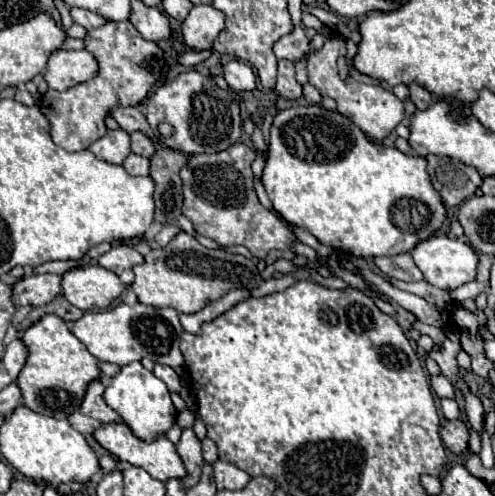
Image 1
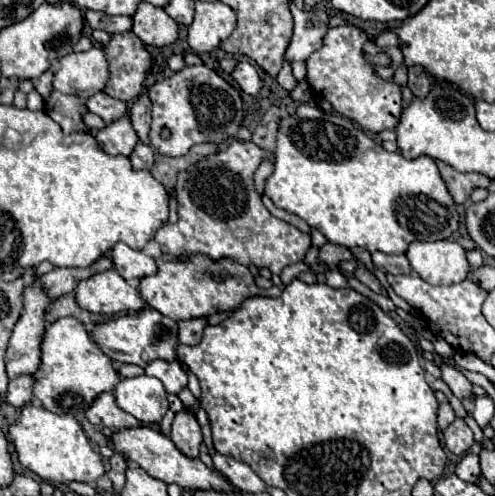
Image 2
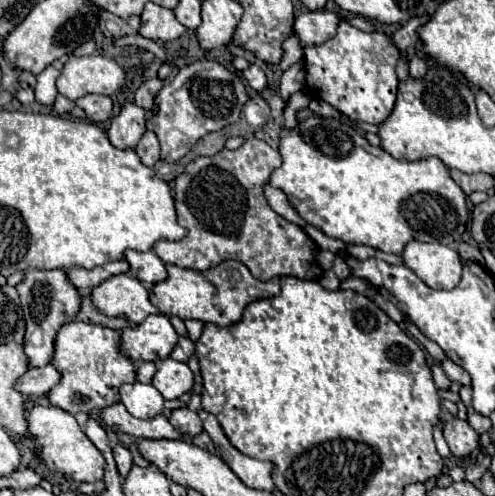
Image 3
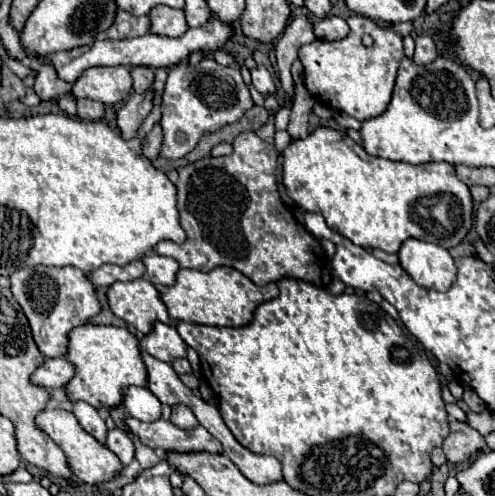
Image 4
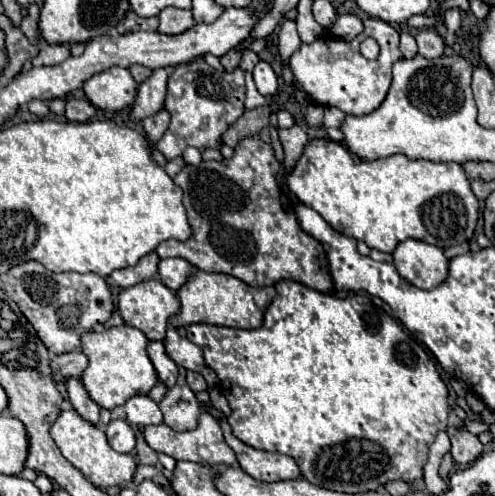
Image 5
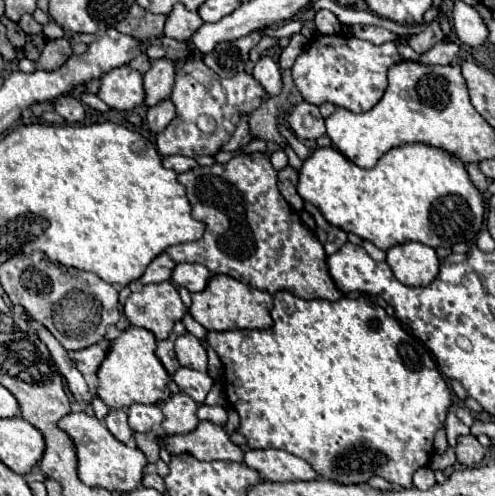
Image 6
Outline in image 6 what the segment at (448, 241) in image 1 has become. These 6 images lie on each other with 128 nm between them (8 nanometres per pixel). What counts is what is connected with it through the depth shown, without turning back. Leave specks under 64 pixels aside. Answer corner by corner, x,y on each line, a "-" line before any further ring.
404,242
386,252
394,276
406,286
428,286
440,272
436,250
420,242

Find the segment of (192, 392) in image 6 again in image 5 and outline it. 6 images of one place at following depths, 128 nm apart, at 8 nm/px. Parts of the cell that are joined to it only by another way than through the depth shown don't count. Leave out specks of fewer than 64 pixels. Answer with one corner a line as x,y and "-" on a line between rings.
188,370
186,382
188,382
188,386
192,388
192,392
200,392
200,390
206,390
206,388
208,388
208,384
206,384
204,376
202,376
202,374
198,374
198,372
190,372
190,370

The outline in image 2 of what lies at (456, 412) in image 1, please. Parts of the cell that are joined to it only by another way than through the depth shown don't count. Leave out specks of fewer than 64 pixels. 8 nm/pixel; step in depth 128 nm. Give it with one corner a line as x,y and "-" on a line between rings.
442,402
442,404
438,406
438,428
444,430
454,418
456,418
456,414
454,414
452,406
450,406
448,402

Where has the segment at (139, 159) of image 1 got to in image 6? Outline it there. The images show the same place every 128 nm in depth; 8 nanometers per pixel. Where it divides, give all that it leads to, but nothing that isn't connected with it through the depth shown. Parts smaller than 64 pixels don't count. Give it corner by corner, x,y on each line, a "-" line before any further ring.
162,100
160,104
148,108
148,114
146,114
146,126
150,128
150,132
158,134
158,132
162,132
162,130
172,122
174,116
176,116
174,104
172,104
170,100

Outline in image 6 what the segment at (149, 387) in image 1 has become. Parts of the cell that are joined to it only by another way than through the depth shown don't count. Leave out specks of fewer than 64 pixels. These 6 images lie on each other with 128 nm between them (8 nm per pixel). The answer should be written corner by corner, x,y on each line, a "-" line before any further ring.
132,404
128,408
128,424
134,432
150,432
164,422
164,414
156,404

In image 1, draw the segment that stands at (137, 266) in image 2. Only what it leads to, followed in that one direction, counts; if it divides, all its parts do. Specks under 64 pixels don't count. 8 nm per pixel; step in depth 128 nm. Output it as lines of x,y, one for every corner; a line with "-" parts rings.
116,246
116,248
110,248
106,254
102,254
96,262
102,268
106,268
106,270
110,270
114,274
120,274
126,268
132,268
134,264
140,264
142,262
142,256
134,248

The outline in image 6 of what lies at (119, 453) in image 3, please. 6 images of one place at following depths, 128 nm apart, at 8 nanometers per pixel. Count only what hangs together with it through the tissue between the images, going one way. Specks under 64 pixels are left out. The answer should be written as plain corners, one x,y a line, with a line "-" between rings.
110,410
104,422
106,422
106,428
110,430
110,434
116,440
128,444
128,440
132,438
132,430
128,426
128,414
126,414
126,410

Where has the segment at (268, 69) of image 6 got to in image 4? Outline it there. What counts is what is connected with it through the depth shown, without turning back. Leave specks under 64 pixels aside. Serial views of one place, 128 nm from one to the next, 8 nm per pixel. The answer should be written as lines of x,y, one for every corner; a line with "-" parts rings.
256,66
254,70
250,70
252,74
252,84
254,88
262,94
262,96
268,96
268,94
274,94
276,92
276,86
272,82
272,76
270,72
264,68
264,66

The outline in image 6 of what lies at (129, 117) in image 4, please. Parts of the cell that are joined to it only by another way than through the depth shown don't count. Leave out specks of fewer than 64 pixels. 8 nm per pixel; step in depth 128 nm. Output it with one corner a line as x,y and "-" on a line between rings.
154,60
152,68
144,74
144,104
152,108
152,104
160,104
166,100
174,86
174,62
172,60

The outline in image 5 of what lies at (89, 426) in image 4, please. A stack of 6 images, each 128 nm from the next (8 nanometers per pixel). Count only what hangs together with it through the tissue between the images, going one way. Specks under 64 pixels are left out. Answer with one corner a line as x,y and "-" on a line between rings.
68,378
66,382
68,382
68,398
70,398
74,410
76,410
86,422
98,426
98,424
100,424
100,408
98,408
98,404
94,404
94,402
90,400
90,396
88,396
88,392
84,390
84,386
80,384
80,380

